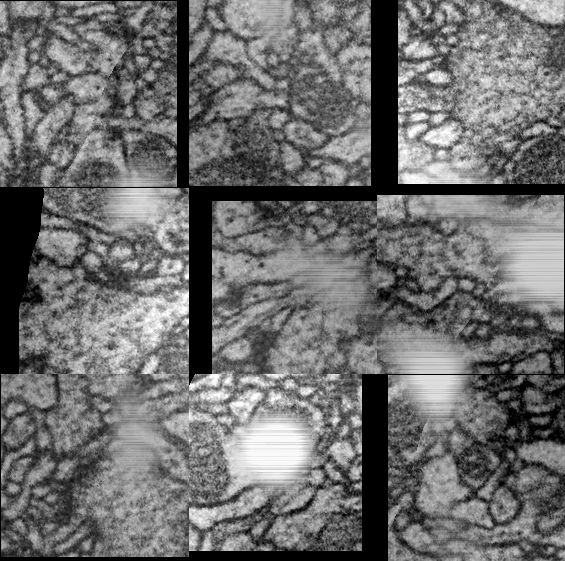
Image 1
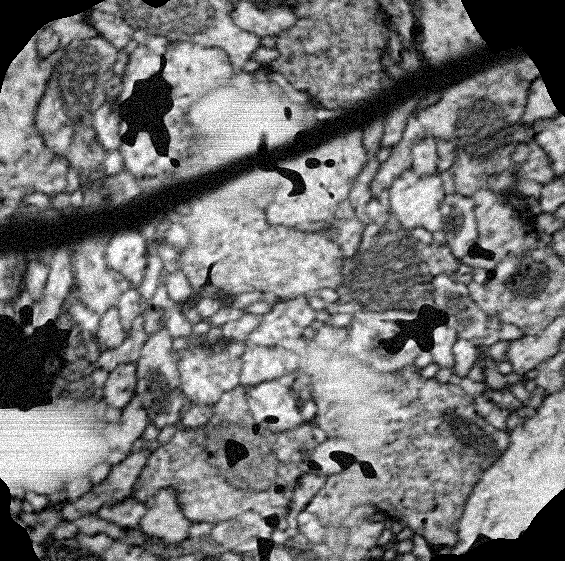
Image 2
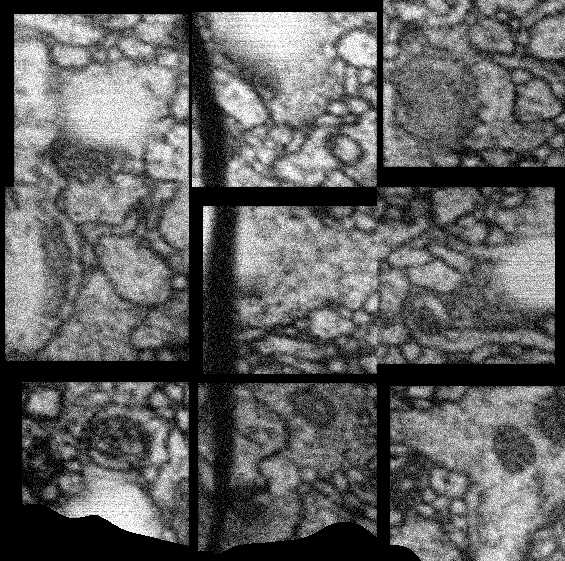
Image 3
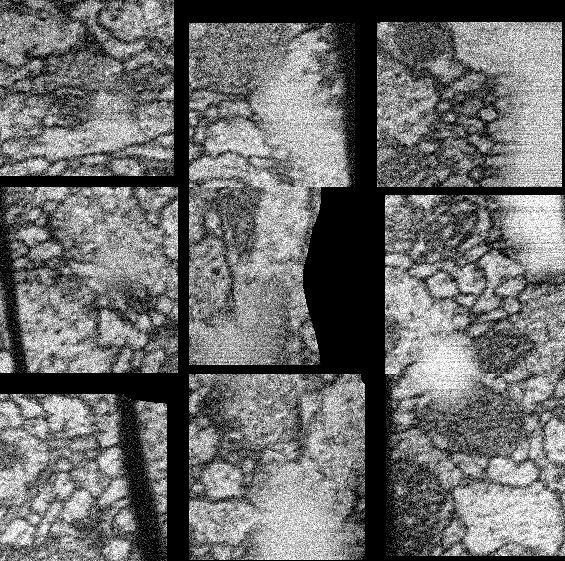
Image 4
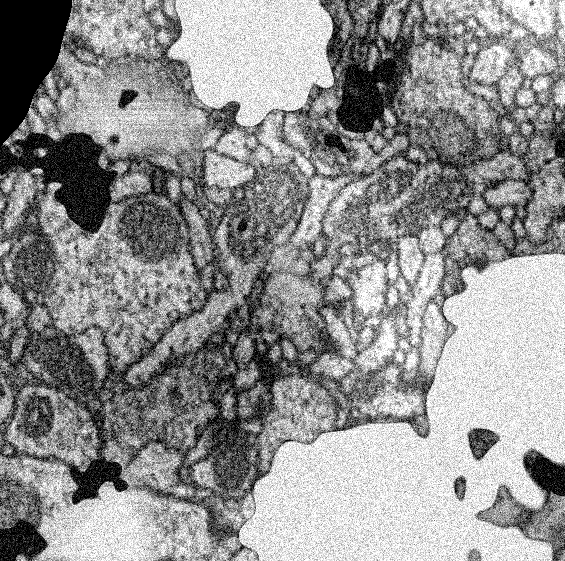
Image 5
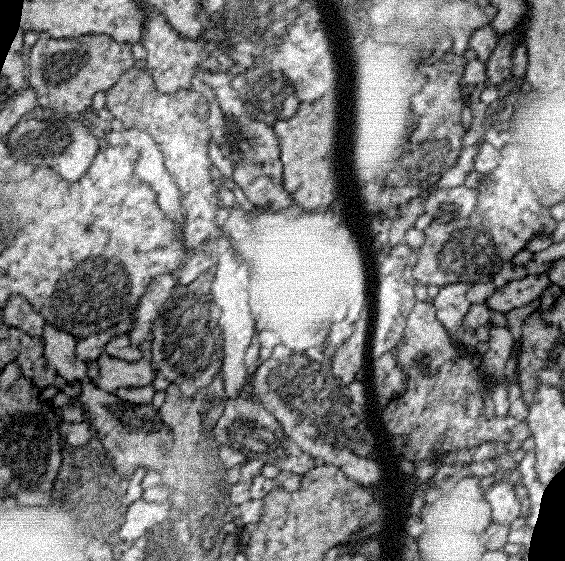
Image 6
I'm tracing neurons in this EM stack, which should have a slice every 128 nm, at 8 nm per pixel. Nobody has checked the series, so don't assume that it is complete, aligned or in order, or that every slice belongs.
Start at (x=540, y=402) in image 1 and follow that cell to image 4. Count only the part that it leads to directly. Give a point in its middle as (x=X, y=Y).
(x=129, y=167)

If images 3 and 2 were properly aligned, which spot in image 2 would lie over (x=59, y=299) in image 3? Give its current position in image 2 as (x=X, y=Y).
(x=385, y=68)

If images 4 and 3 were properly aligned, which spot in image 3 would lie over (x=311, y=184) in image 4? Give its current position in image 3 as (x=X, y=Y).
(x=369, y=276)

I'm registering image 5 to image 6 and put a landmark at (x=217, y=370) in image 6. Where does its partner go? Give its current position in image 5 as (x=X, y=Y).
(x=295, y=207)

